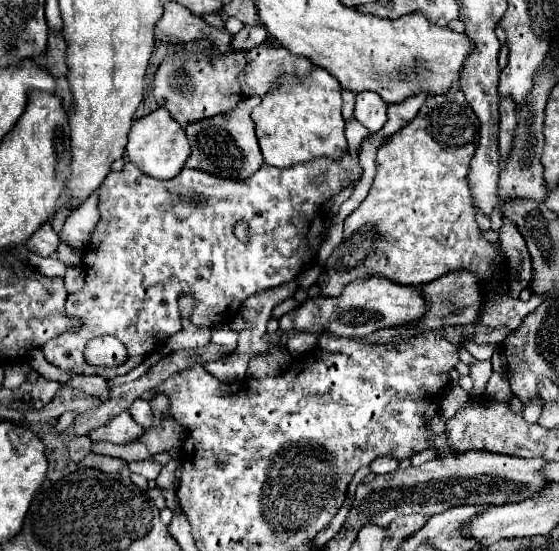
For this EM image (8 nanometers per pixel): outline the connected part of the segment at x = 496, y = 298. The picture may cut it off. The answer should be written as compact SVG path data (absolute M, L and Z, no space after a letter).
M461 89L449 91L445 95L427 97L425 105L419 109L417 117L407 123L401 131L389 137L377 151L377 175L371 185L369 195L361 201L361 205L345 219L343 243L335 247L331 257L325 263L325 269L319 277L321 295L337 297L353 279L363 277L387 277L399 285L425 285L435 281L449 271L467 269L481 279L483 287L483 306L477 325L485 327L507 327L513 331L519 327L519 321L535 311L539 301L521 301L509 293L509 279L507 279L507 259L503 251L497 249L483 237L475 215L477 209L473 205L473 195L469 187L469 163L475 155L479 143L479 119L473 113L471 105L465 101Z

